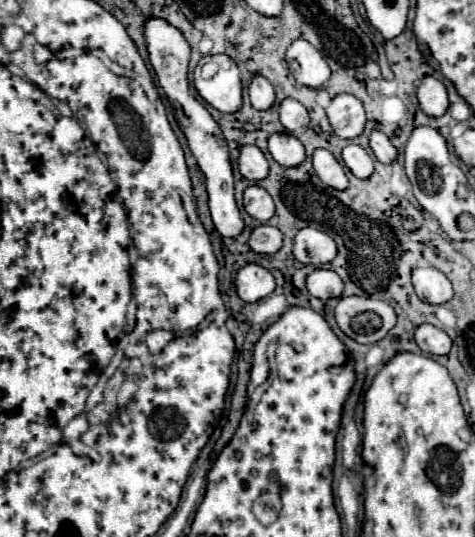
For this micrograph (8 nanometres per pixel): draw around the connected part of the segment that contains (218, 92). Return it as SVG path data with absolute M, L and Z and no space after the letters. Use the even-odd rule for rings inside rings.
M206 55L200 59L198 69L194 71L194 87L200 97L218 109L220 113L234 113L242 107L242 81L236 63L228 55ZM204 63L218 63L218 73L212 79L200 77L200 67Z

